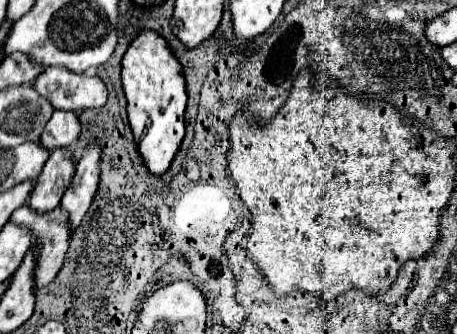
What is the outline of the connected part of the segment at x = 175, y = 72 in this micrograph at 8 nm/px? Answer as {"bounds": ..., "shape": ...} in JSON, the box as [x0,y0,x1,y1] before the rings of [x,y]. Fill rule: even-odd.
{"bounds":[122,32,186,176],"shape":[[[142,32],[122,58],[122,88],[128,100],[128,120],[134,142],[150,174],[162,176],[168,172],[184,138],[186,86],[182,68],[168,48],[166,40],[156,32]]]}

